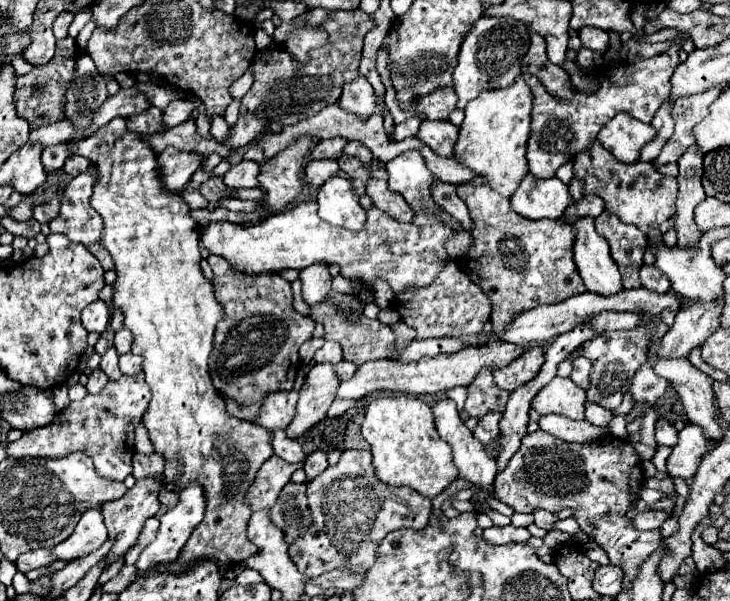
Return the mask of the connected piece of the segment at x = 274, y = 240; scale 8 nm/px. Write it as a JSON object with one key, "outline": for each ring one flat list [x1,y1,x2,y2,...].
{"outline":[[405,151,403,155,387,161,385,171,389,175,389,189,399,191,415,209,413,223,403,225,372,206,367,210,367,223,361,231,329,229,327,221,317,215,317,203,309,201,285,213,269,215,261,223,249,227,231,225,225,221,209,223,201,231,201,243,209,253,223,257,233,271,245,275,279,273,283,269,301,271,315,261,327,261,337,263,343,277,359,279,367,287,373,287,373,281,379,277,385,279,395,293,409,285,429,285,439,275,439,269,445,267,441,261,447,257,445,241,453,235,449,227,435,219,439,205,435,205,429,195,429,185,435,177,431,177,417,151]]}

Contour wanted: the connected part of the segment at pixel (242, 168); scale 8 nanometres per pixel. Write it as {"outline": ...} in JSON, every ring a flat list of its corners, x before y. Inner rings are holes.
{"outline":[[241,161,241,163,233,165,225,173,225,179,223,181,231,189,239,189,239,187,259,187,257,175,259,175,259,165,255,161]]}

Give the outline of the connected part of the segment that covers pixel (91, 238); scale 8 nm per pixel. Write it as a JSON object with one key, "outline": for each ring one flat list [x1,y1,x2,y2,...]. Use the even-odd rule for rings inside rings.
{"outline":[[83,173,83,175,77,175,67,187,65,187,65,197,61,201,61,211,59,215,49,223,51,227,51,233,61,233,65,235,69,241,77,241,77,243,83,243,97,259,99,263,103,265,103,269,113,269,113,259,111,255,107,253,107,249,101,245,101,217,99,213,89,205,91,201,91,193,93,193,93,183,95,183,95,177,89,175,89,173]]}

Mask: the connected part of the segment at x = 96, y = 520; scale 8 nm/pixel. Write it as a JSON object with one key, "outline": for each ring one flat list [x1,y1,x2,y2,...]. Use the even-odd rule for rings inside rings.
{"outline":[[103,503,87,509,87,513,83,513,79,525,75,527,73,535,69,535,69,539,65,539,57,547,53,547,53,553,57,555,57,559,71,561,71,559,87,555,103,545,103,541,107,539,107,527,103,523,101,507,103,507]]}

